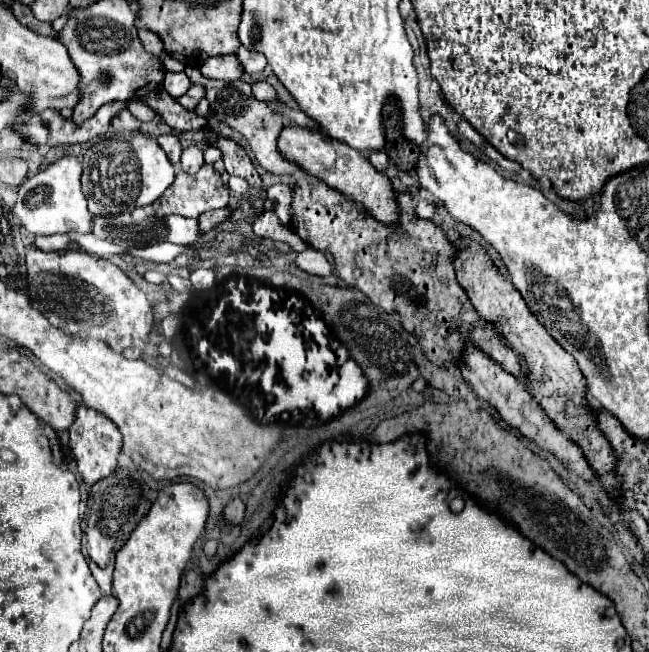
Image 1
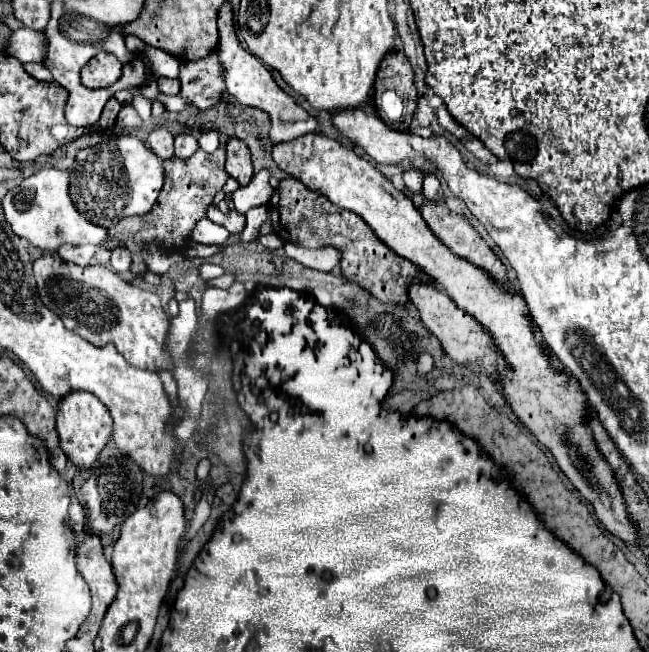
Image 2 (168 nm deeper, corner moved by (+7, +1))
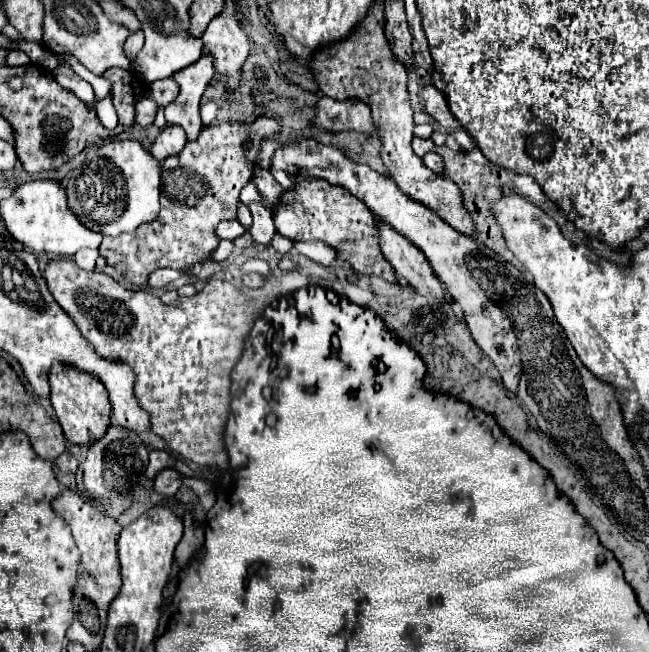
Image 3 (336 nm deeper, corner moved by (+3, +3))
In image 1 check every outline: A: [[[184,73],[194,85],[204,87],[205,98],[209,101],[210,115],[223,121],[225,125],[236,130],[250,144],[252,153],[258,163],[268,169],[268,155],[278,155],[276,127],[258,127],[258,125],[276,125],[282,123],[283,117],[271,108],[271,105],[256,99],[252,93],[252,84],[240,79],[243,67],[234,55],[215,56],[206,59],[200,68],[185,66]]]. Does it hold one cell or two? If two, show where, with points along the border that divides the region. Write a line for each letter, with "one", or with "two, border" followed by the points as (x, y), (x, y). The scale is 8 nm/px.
A: two, border (200, 68), (200, 72), (205, 77), (211, 79), (234, 80), (239, 78)

